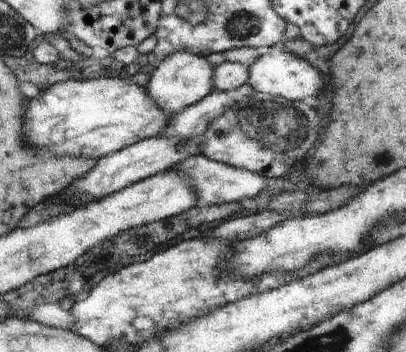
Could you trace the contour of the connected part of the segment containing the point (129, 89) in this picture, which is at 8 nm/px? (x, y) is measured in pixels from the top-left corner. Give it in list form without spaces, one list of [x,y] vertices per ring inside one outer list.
[[[103,76],[90,80],[65,80],[52,85],[49,89],[42,91],[39,99],[30,100],[25,117],[25,144],[39,146],[58,156],[69,154],[70,156],[98,160],[106,155],[115,154],[141,140],[163,135],[169,123],[172,122],[173,115],[169,115],[156,104],[146,87],[138,86],[125,78]]]

